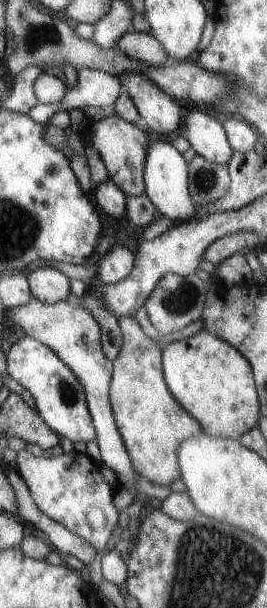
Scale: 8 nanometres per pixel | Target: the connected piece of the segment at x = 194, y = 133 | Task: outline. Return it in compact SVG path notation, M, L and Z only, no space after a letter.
M192 107L182 132L197 155L227 168L234 150L228 142L223 124L215 117Z

